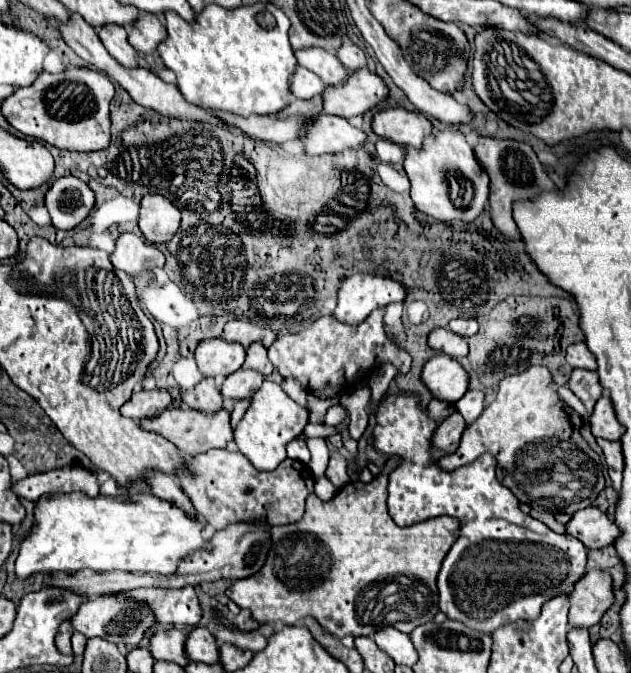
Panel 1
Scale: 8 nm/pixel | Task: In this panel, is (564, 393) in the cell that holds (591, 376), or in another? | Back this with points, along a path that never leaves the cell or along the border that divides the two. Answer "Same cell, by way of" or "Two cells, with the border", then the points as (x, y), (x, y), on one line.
Two cells, with the border (568, 386), (581, 399), (587, 411), (591, 413)

